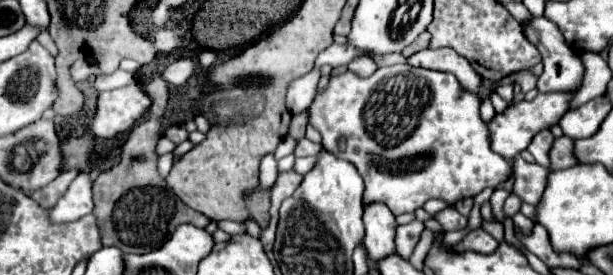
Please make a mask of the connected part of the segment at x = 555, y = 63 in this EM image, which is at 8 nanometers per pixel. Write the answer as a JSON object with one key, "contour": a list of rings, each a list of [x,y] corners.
{"contour":[[[545,16],[541,18],[531,18],[531,22],[523,24],[523,32],[525,32],[525,38],[541,52],[543,56],[543,74],[539,76],[537,80],[537,90],[539,92],[575,92],[579,86],[581,86],[581,80],[583,80],[583,62],[581,58],[575,54],[575,50],[571,50],[571,46],[567,46],[563,34],[559,34],[559,28],[547,20]]]}

